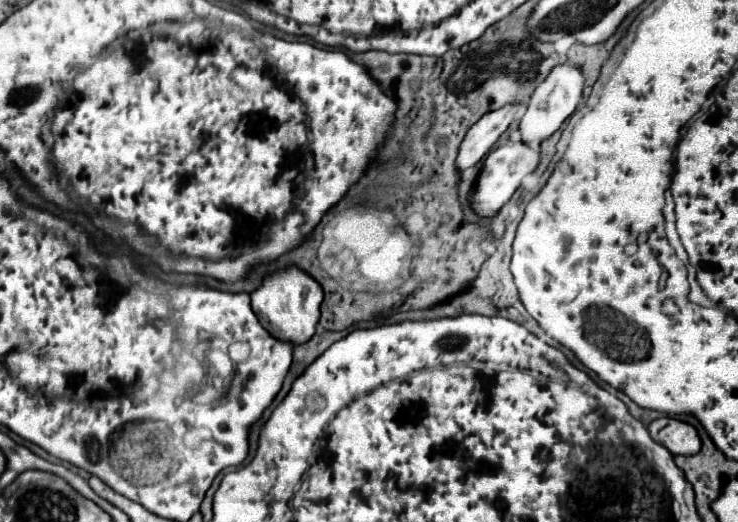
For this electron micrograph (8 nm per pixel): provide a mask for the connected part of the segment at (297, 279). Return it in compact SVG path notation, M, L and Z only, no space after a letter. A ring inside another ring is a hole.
M287 266L275 272L269 272L261 286L251 294L251 308L263 328L279 338L279 340L289 340L293 344L303 344L307 342L319 322L319 306L323 302L323 288L319 282L315 282L313 276L307 276L301 272L301 268Z

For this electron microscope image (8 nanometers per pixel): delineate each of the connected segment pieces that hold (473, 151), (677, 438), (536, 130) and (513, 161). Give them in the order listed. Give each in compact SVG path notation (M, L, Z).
M505 104L495 112L487 112L487 116L481 116L481 120L469 128L457 156L459 172L475 166L493 148L521 108L523 104Z
M657 418L649 424L649 432L651 438L659 444L663 444L671 454L695 454L701 448L701 440L697 436L697 430L687 424L681 422L677 418Z
M565 62L565 64L555 66L549 72L549 76L545 76L543 82L539 82L537 88L535 88L535 92L531 94L527 112L525 112L525 116L521 118L521 124L519 124L521 140L527 142L527 144L543 142L555 130L559 130L559 126L565 122L565 118L569 118L571 112L579 106L583 84L585 84L585 74L583 74L583 70L577 64Z
M521 140L517 142L507 142L499 148L495 148L493 152L489 152L489 156L483 162L483 170L477 178L477 186L475 186L475 196L473 196L473 208L479 212L479 216L495 216L499 212L499 208L513 196L513 192L521 186L521 180L537 170L541 162L541 152L533 146L523 144Z

